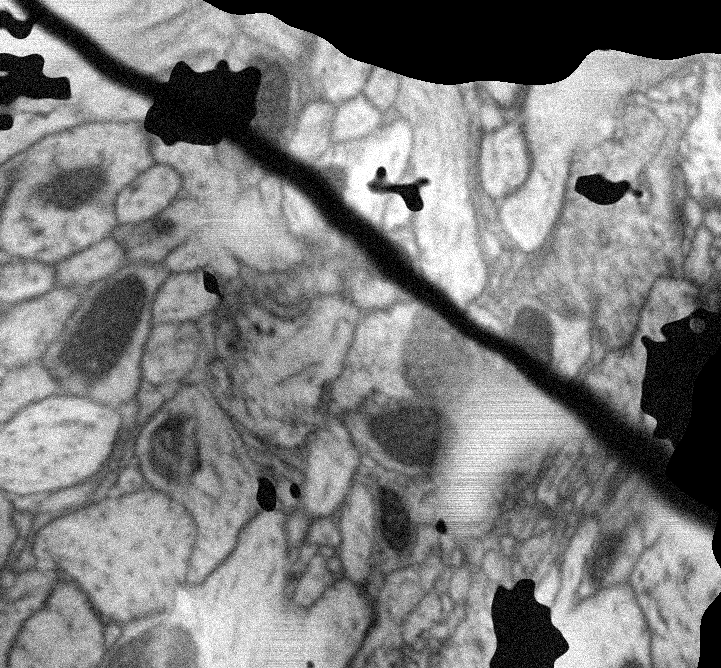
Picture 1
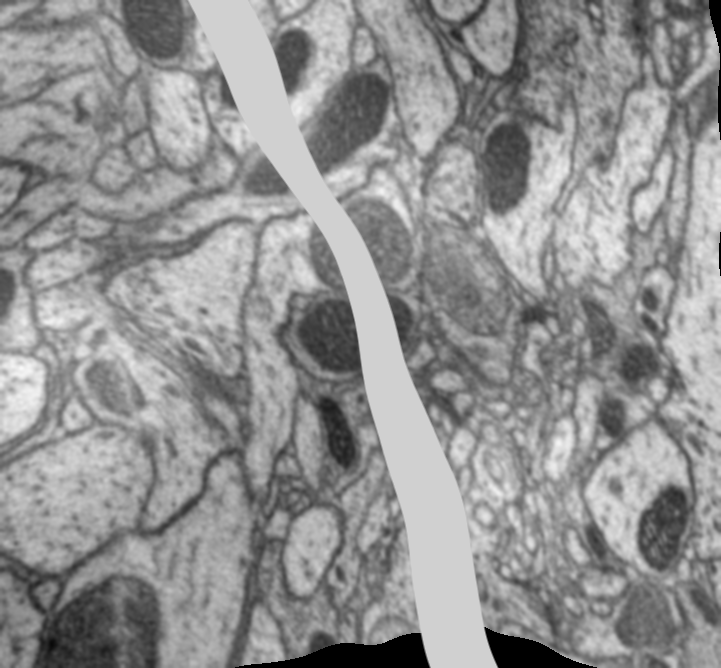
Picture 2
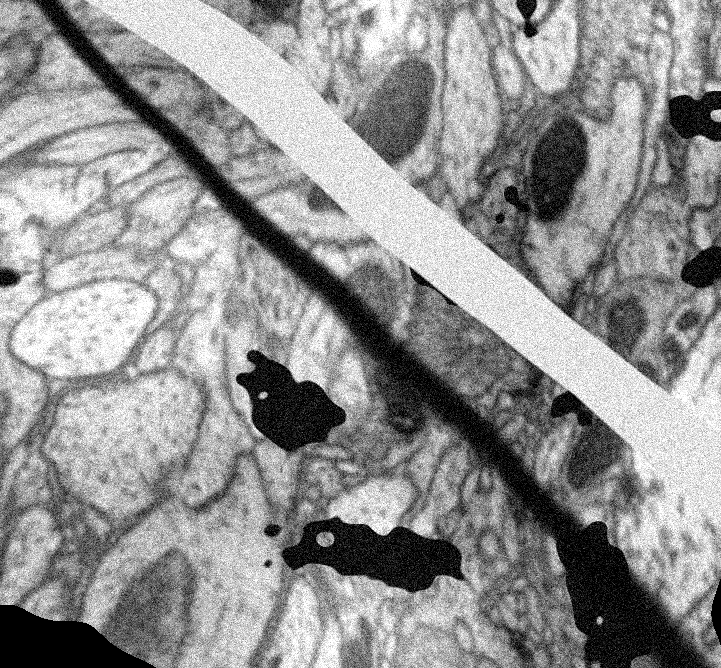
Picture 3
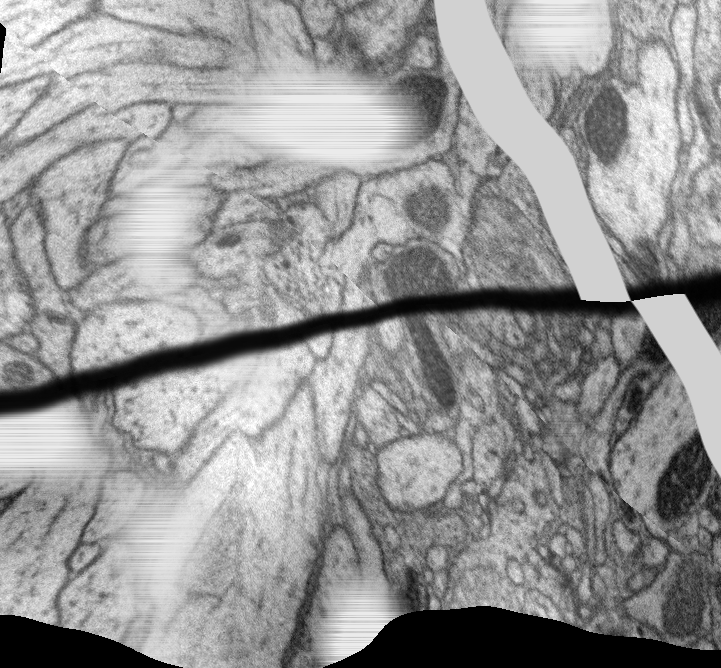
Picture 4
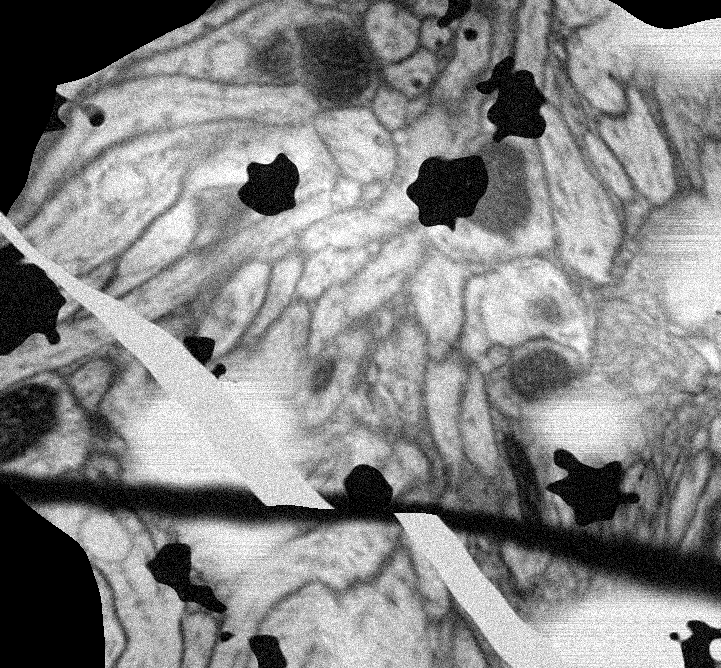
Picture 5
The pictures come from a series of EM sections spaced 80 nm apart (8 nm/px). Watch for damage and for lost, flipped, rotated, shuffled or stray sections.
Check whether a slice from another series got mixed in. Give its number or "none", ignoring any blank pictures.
none

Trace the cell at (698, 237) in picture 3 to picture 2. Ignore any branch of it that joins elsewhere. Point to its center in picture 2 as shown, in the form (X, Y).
(649, 202)

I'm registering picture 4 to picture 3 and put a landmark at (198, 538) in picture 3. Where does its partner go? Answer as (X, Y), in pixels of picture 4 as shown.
(255, 472)

